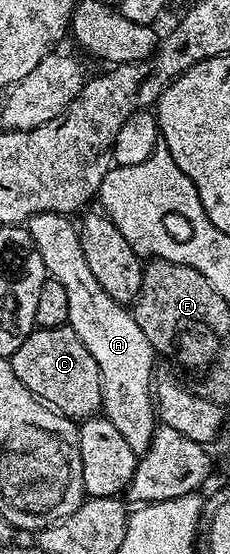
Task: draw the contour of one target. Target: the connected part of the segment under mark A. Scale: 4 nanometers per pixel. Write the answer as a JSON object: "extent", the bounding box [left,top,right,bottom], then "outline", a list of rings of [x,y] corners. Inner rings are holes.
{"extent":[25,211,157,453],"outline":[[[46,211],[34,215],[27,220],[25,226],[37,245],[37,253],[41,253],[41,261],[45,261],[48,276],[61,281],[65,289],[69,300],[67,326],[73,329],[73,333],[77,333],[85,349],[89,349],[93,361],[97,361],[97,369],[101,373],[102,414],[116,427],[117,433],[125,437],[129,449],[142,453],[146,451],[157,426],[157,412],[153,398],[153,376],[157,371],[154,363],[155,359],[157,360],[157,352],[151,346],[149,337],[141,333],[141,325],[137,325],[134,314],[124,304],[113,301],[113,297],[109,297],[109,293],[101,289],[97,277],[93,277],[89,265],[85,262],[85,249],[81,249],[79,228],[74,222],[71,224],[71,221],[68,216],[58,215],[55,211]]]}

